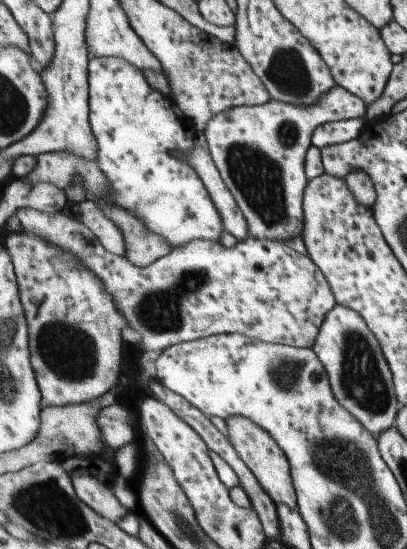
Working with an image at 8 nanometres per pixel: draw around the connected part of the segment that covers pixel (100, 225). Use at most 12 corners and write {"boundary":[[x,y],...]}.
{"boundary":[[95,200],[78,202],[80,220],[113,254],[125,257],[124,230]]}

